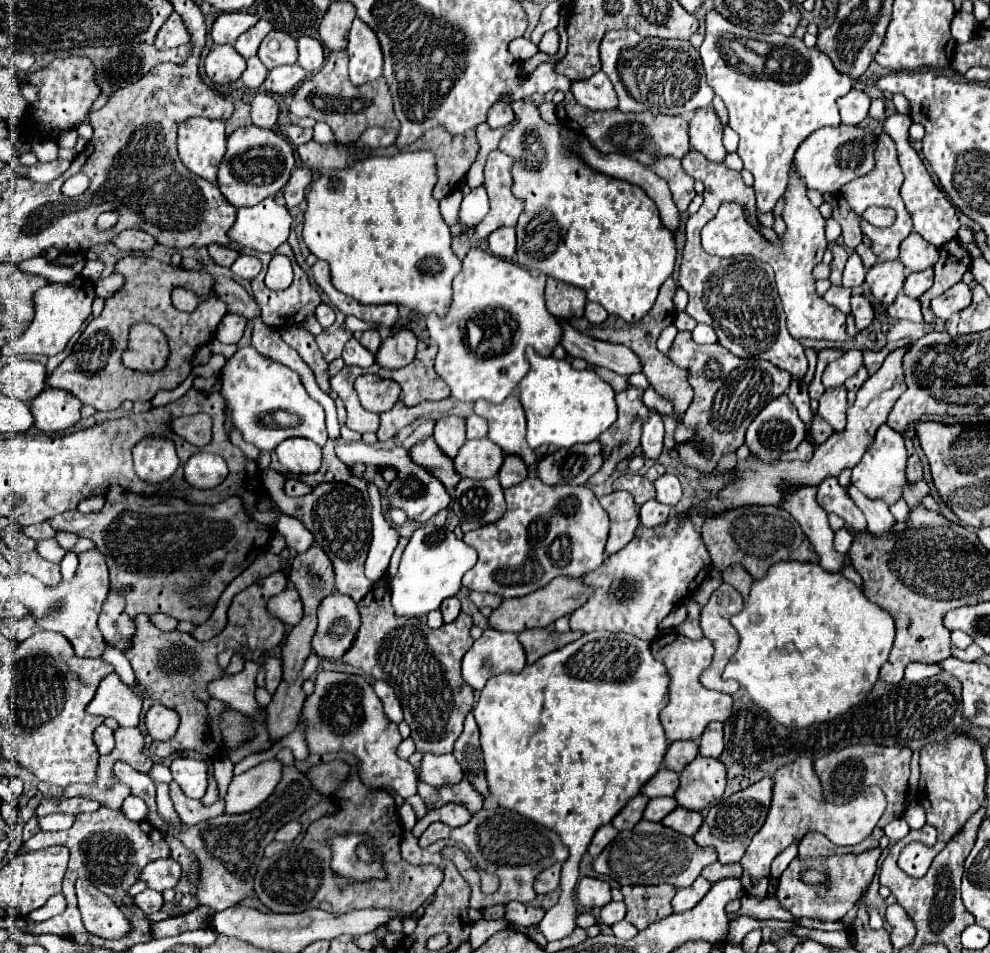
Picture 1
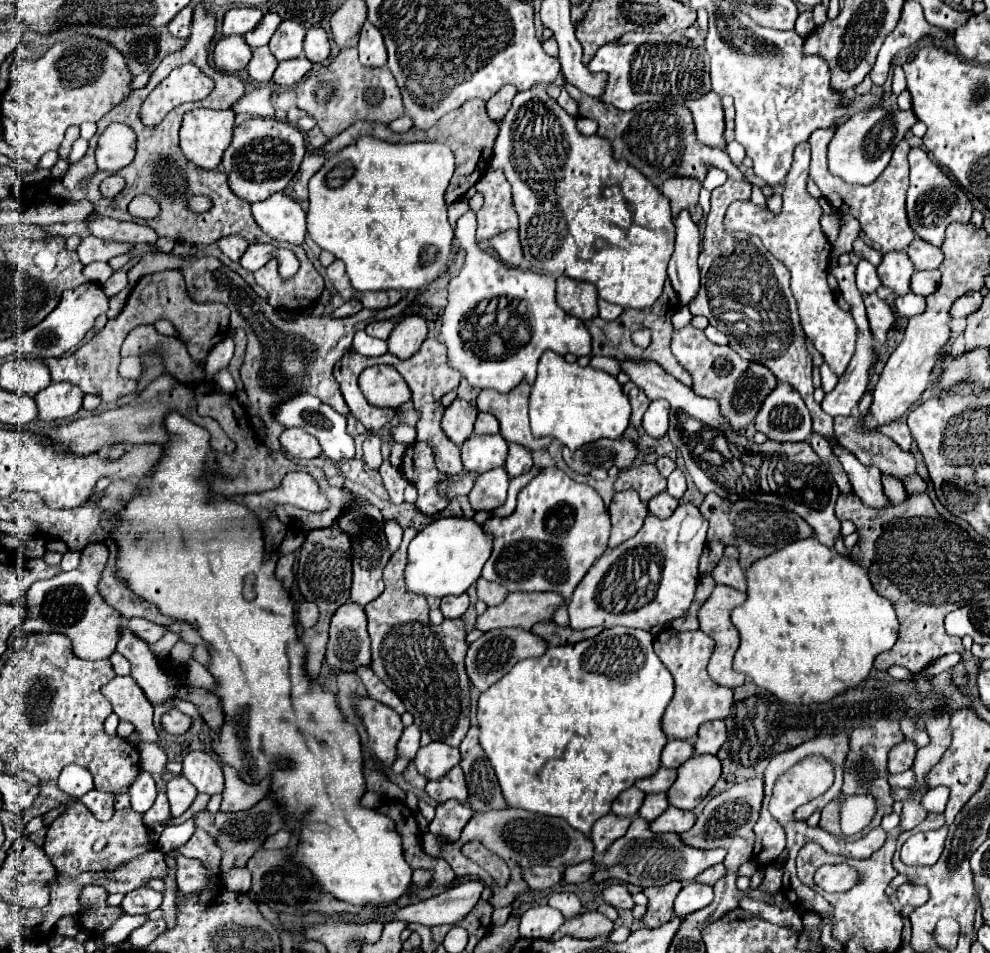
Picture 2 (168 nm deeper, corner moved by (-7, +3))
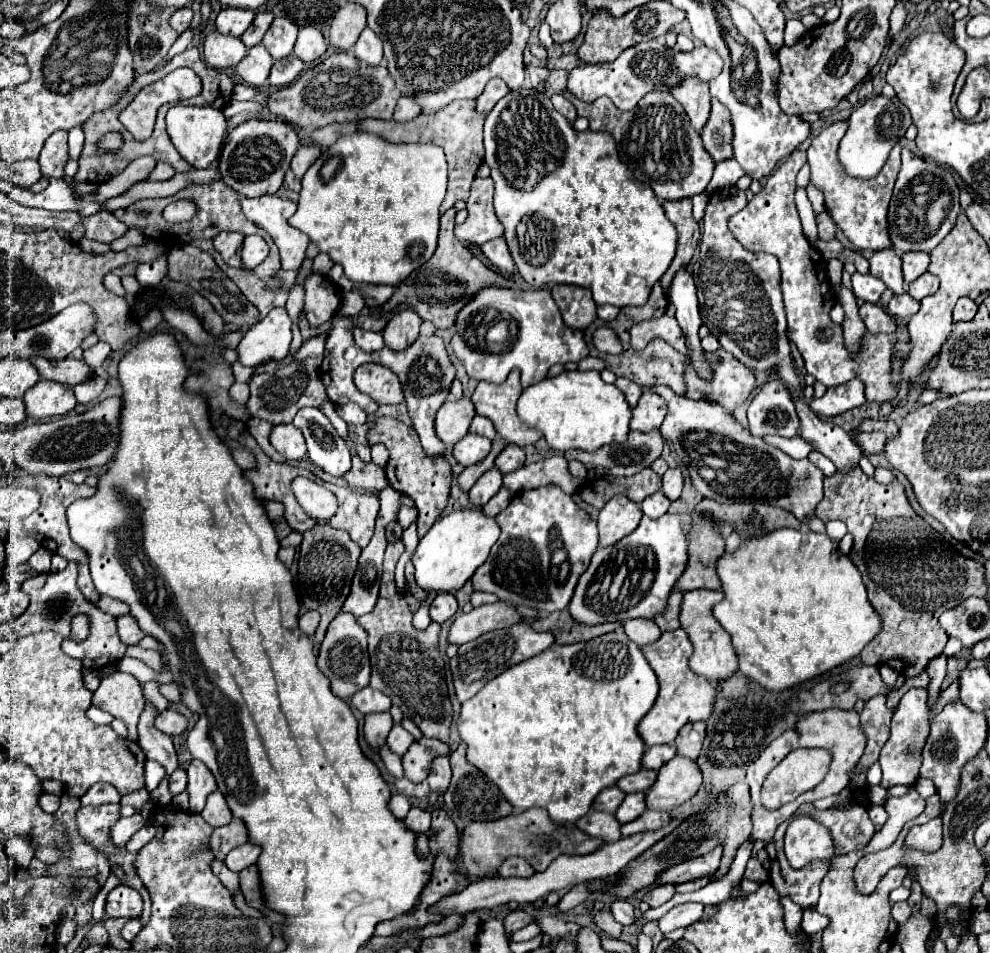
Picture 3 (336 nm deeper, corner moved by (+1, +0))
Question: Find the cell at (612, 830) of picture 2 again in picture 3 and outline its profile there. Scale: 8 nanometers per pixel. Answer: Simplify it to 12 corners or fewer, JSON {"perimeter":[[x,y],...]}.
{"perimeter":[[586,813],[576,827],[590,837],[614,843],[620,823],[610,813]]}

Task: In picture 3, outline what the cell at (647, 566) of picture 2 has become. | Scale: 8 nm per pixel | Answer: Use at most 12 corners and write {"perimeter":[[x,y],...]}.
{"perimeter":[[688,513],[598,549],[570,615],[662,615],[688,563]]}

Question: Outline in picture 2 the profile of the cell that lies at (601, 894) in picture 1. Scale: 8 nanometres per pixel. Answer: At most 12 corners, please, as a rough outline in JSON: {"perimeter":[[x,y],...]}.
{"perimeter":[[610,884],[602,898],[606,904],[632,910],[634,900],[624,884]]}

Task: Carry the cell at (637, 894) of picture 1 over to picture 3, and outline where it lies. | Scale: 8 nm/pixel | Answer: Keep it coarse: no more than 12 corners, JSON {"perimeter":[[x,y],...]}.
{"perimeter":[[656,885],[644,901],[660,907],[674,897],[674,885]]}

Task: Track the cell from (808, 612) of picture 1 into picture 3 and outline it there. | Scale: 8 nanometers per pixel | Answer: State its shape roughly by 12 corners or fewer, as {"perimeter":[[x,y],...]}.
{"perimeter":[[824,533],[748,539],[712,613],[740,671],[788,691],[880,633]]}

